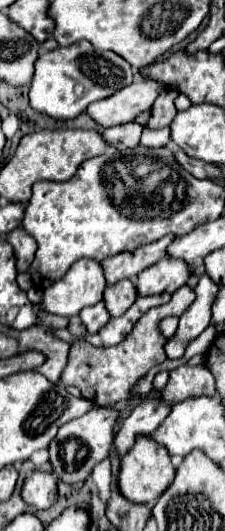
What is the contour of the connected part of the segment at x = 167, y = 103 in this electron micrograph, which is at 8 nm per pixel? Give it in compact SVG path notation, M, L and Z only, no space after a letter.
M169 85L165 87L159 97L155 99L153 103L153 109L151 109L151 117L147 121L147 129L159 129L159 127L167 127L173 117L177 115L177 107L175 107L175 99L177 99L179 91L175 85Z

